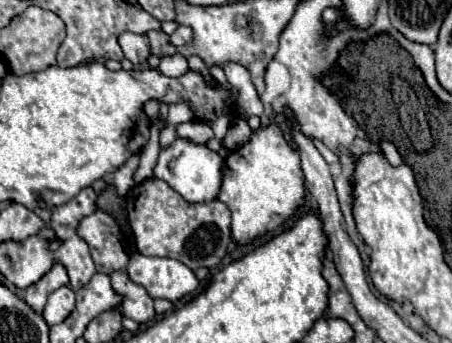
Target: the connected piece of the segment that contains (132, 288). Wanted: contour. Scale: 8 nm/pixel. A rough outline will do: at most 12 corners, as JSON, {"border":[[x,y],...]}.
{"border":[[125,271],[109,275],[121,313],[137,323],[155,317],[153,299]]}

